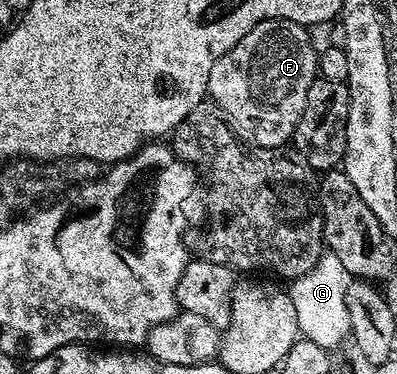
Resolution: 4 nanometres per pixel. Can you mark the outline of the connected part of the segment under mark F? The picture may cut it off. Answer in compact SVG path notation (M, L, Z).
M261 21L213 65L207 95L223 110L240 139L257 147L282 147L294 140L301 113L305 113L309 85L313 85L319 70L311 34L293 21Z

